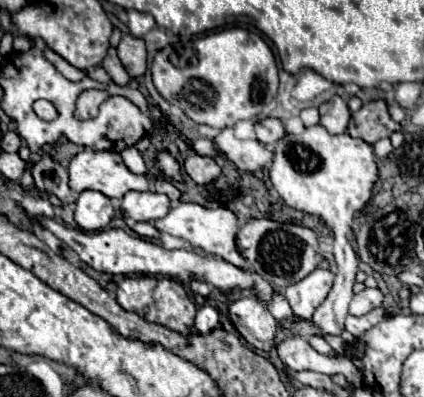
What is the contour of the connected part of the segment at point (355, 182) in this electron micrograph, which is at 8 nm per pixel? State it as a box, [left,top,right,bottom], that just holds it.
[270,126,378,336]

